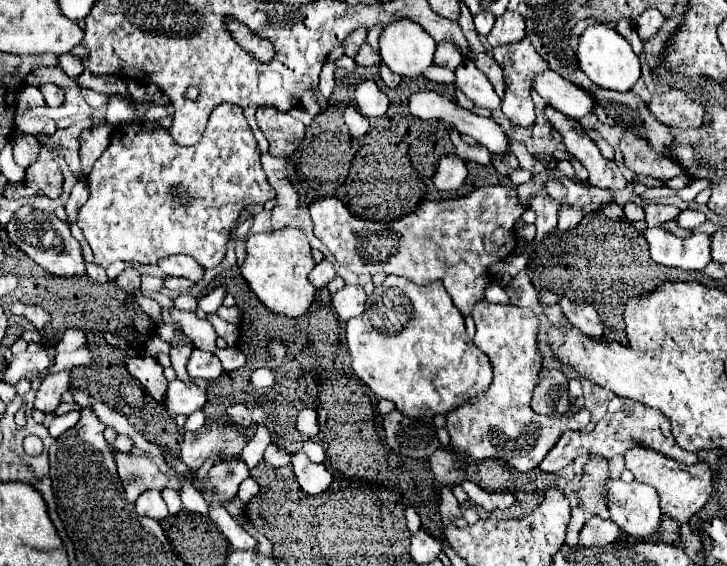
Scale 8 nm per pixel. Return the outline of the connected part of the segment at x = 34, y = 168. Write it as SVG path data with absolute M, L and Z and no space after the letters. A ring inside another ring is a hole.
M41 147L39 159L27 169L25 185L33 187L33 189L41 189L51 199L57 199L61 195L63 175L61 175L57 161L45 147Z

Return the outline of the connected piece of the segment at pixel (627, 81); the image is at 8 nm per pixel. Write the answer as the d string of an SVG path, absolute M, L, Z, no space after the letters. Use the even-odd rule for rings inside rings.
M595 25L587 27L579 39L577 49L581 71L599 87L611 89L611 91L629 91L637 79L641 77L641 63L639 57L633 53L627 39L623 39L615 29L607 25Z

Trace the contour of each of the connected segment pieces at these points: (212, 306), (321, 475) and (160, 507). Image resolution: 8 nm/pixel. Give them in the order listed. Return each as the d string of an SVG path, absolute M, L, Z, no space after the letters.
M217 288L199 299L198 307L205 313L215 313L222 305L223 298L226 295L224 288Z
M305 453L293 455L293 473L299 483L299 489L307 495L319 495L323 493L331 483L331 473L325 469L325 465L309 461Z
M145 491L135 501L135 509L139 515L147 515L155 521L163 521L167 517L167 505L161 499L161 491Z

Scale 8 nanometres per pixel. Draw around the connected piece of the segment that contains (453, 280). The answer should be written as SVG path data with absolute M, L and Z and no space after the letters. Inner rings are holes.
M501 185L481 187L451 201L425 201L415 213L391 223L359 219L339 199L309 203L315 237L333 253L339 265L353 273L403 275L417 285L439 279L463 317L483 299L483 291L491 283L487 265L505 259L517 247L513 225L523 211L517 191Z

